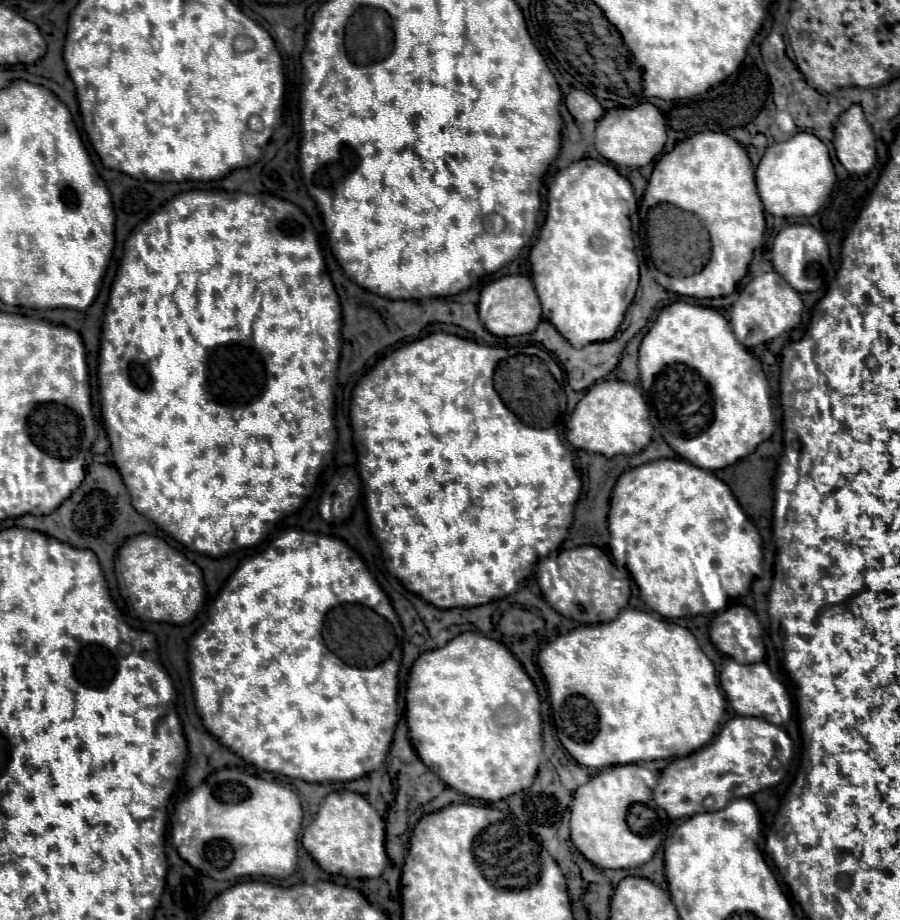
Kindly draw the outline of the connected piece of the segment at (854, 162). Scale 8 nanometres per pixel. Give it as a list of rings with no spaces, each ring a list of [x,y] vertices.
[[[851,105],[839,115],[833,147],[837,159],[849,173],[865,175],[875,165],[875,135],[869,123],[863,123],[863,111],[859,105]]]

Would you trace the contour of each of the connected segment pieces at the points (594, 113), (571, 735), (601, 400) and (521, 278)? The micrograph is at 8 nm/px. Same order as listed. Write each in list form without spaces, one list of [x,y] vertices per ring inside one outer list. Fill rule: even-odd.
[[[573,89],[565,97],[565,105],[577,121],[597,121],[605,113],[605,109],[599,105],[599,101],[591,93],[585,93],[579,89]]]
[[[623,609],[617,619],[609,623],[599,623],[599,625],[581,625],[573,629],[571,633],[557,637],[551,641],[547,647],[539,651],[539,667],[545,675],[545,681],[549,685],[549,695],[551,695],[551,707],[553,707],[553,721],[557,725],[557,735],[563,747],[573,755],[573,759],[585,767],[601,769],[609,765],[625,765],[625,763],[639,763],[639,761],[655,761],[655,759],[671,759],[671,757],[685,757],[691,751],[703,747],[705,743],[711,741],[715,731],[719,729],[719,723],[725,713],[725,697],[717,685],[717,675],[715,667],[709,661],[709,657],[701,651],[697,645],[697,639],[693,633],[681,625],[669,623],[663,617],[655,613],[645,613],[639,609]]]
[[[601,381],[589,387],[585,397],[577,403],[567,423],[567,441],[585,451],[601,453],[605,457],[635,455],[651,441],[651,423],[647,403],[641,391],[625,381]]]
[[[505,275],[501,279],[487,283],[481,289],[479,317],[483,325],[497,337],[515,337],[533,333],[541,321],[541,305],[531,279],[525,275]]]

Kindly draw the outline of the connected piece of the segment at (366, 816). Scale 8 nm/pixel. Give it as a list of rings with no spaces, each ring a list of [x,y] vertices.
[[[353,791],[329,793],[321,803],[315,821],[303,831],[301,843],[319,867],[333,875],[357,879],[379,877],[387,865],[385,823],[371,803]]]

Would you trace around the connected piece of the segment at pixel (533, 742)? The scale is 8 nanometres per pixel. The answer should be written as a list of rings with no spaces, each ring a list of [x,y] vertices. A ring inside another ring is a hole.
[[[461,633],[447,645],[425,651],[407,681],[407,725],[419,759],[449,787],[475,799],[499,801],[531,787],[543,755],[539,695],[515,655],[481,633]]]

